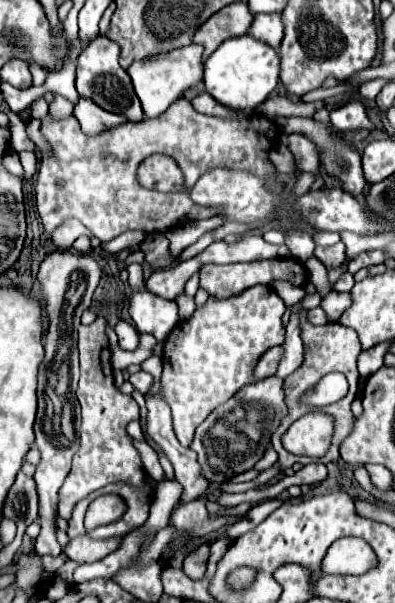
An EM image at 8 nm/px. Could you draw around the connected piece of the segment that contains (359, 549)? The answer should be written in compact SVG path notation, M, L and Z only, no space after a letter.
M344 537L336 540L324 562L322 572L326 574L364 574L370 566L376 566L376 554L362 538Z

